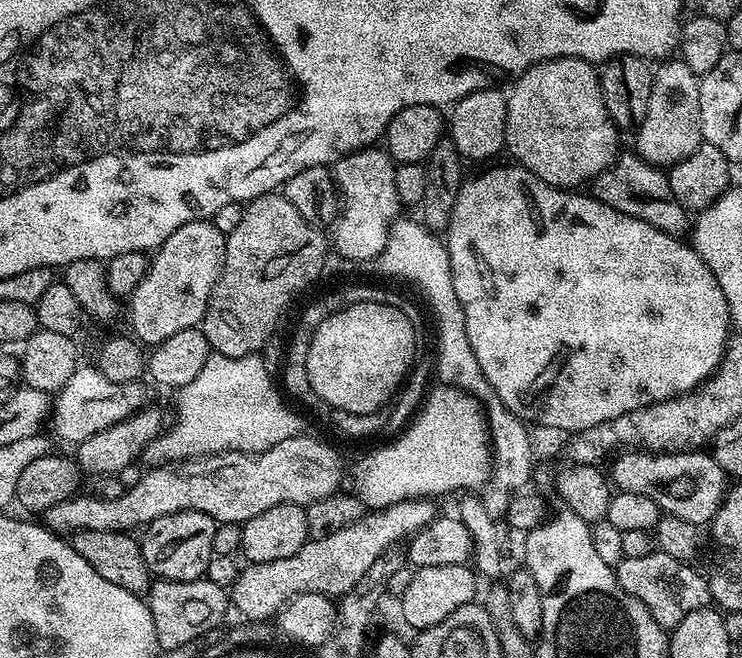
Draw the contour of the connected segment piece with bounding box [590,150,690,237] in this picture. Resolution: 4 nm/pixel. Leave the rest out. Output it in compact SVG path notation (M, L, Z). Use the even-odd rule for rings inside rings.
M635 151L626 152L617 155L615 164L591 181L591 195L601 200L606 206L616 208L630 218L638 218L660 232L683 237L690 228L690 213L672 197L667 175L637 156Z

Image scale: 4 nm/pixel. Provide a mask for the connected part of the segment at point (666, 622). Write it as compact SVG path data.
M659 550L645 554L642 558L624 557L615 565L614 571L622 590L630 594L630 598L638 598L646 610L650 610L650 618L658 622L666 630L674 629L686 614L699 608L709 607L712 592L708 588L708 576L695 572L691 563L670 558L670 554Z

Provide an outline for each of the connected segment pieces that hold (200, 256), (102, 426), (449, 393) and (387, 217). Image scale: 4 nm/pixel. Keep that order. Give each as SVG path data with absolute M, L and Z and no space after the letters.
M211 219L195 220L170 234L166 242L162 242L159 248L155 249L151 257L146 278L132 291L128 308L128 320L132 323L131 335L141 345L155 346L166 342L166 338L178 334L178 330L190 330L197 327L203 321L210 294L220 277L220 271L224 265L224 241L225 233L220 232L212 224Z
M94 366L77 367L74 374L62 386L59 392L55 393L54 403L50 413L50 428L56 431L57 441L65 440L69 446L81 444L90 434L98 434L98 430L106 430L130 417L141 408L145 407L143 383L119 384L110 382Z
M440 384L429 391L422 407L415 418L399 433L393 444L372 452L356 468L355 495L364 501L365 509L375 510L397 504L403 500L437 498L440 494L452 492L458 488L472 492L481 491L487 483L491 483L492 451L491 437L488 434L487 417L483 405L476 397Z
M380 146L361 148L359 152L350 152L335 161L332 168L332 177L336 179L336 188L340 191L340 214L334 221L331 229L336 239L336 248L348 260L372 260L379 257L380 252L387 244L389 232L397 223L402 205L398 198L398 190L394 190L394 174L396 164L387 151Z

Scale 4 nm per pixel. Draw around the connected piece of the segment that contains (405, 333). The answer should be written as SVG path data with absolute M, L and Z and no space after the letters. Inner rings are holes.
M355 304L323 320L312 335L306 358L308 381L315 399L325 400L329 404L328 408L332 410L348 411L358 415L380 412L383 404L389 399L388 404L397 395L414 364L412 355L416 352L416 332L412 329L413 317L408 317L406 313L404 308L394 306Z

